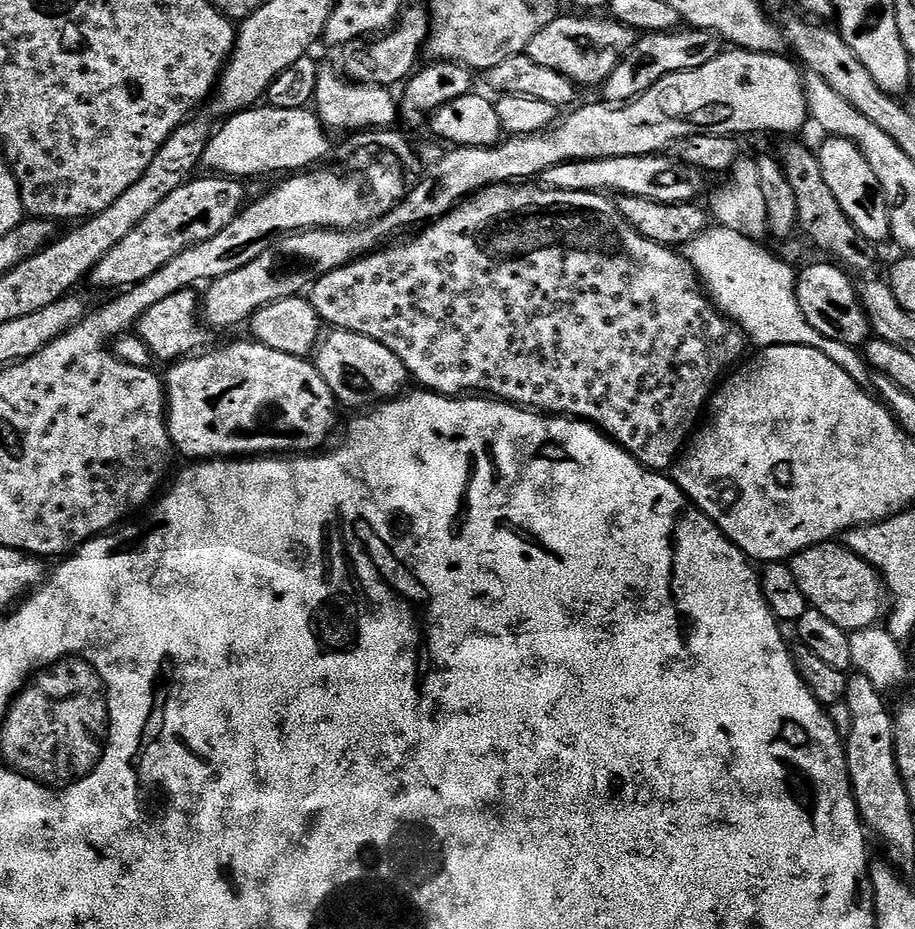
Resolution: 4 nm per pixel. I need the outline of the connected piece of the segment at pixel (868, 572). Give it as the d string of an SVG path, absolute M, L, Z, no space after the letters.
M840 542L815 544L793 556L790 567L802 594L806 594L808 607L826 614L834 626L846 633L866 630L877 623L885 611L886 589L879 572L874 571L865 560L858 558Z

